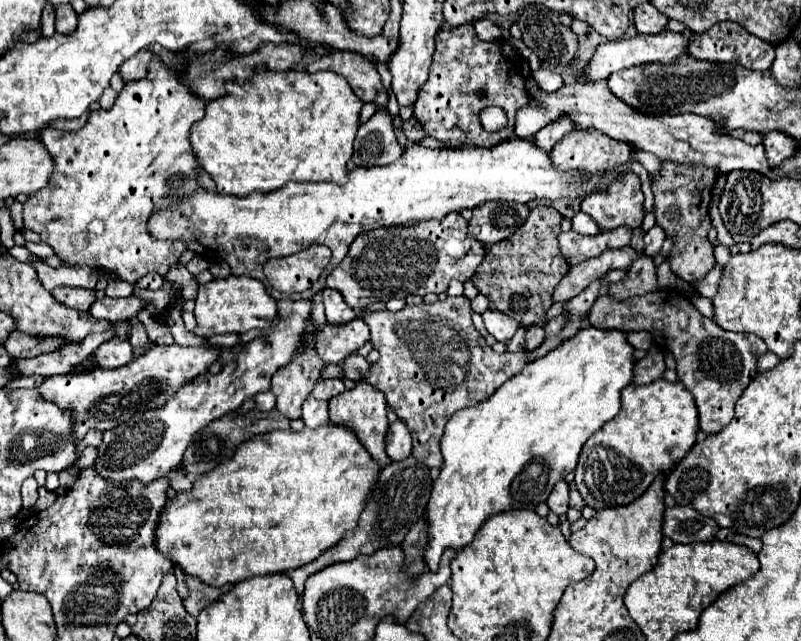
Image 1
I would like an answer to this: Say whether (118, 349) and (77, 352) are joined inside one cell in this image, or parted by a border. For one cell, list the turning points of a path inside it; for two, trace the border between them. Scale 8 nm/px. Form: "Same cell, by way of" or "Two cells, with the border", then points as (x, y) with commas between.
Two cells, with the border (92, 355), (94, 353), (94, 350), (96, 350), (98, 346), (101, 346), (104, 342), (110, 341), (111, 339), (113, 339), (115, 335)

